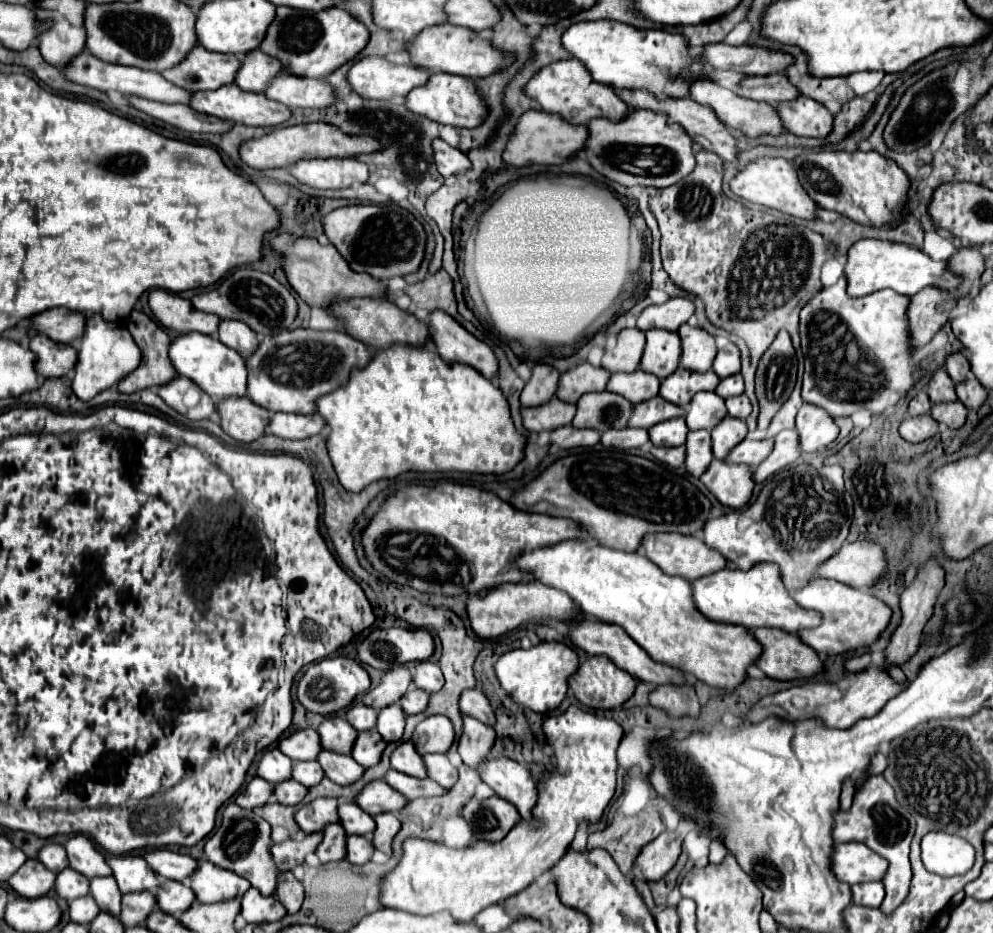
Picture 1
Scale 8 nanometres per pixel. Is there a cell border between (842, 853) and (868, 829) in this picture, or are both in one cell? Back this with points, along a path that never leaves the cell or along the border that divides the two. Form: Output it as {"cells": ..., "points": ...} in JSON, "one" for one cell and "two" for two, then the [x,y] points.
{"cells":"two","points":[[834,845],[854,841],[862,842],[873,852],[885,858],[888,868],[882,881]]}

